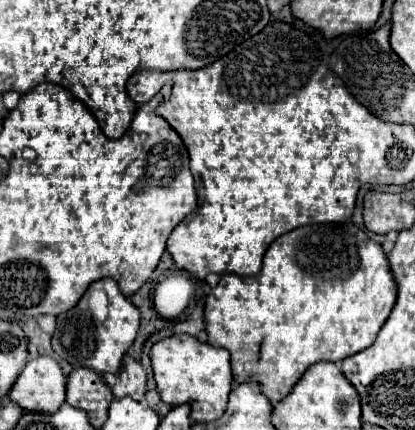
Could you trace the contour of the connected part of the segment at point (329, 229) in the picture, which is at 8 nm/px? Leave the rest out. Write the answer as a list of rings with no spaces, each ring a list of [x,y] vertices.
[[[351,221],[347,223],[327,223],[327,225],[305,225],[305,227],[297,227],[281,237],[277,237],[277,241],[273,241],[263,257],[263,267],[261,271],[255,275],[255,277],[241,277],[241,275],[221,275],[221,281],[219,285],[207,295],[207,307],[205,307],[205,329],[207,329],[207,335],[209,335],[209,343],[213,347],[223,347],[231,353],[231,369],[233,369],[233,379],[237,383],[243,383],[243,381],[257,381],[261,383],[261,389],[263,393],[269,397],[271,403],[275,401],[281,401],[285,395],[291,393],[291,389],[295,387],[295,383],[301,379],[301,375],[313,365],[313,363],[319,363],[319,361],[341,361],[349,355],[355,355],[363,349],[367,349],[379,329],[383,327],[383,323],[387,321],[387,317],[391,315],[391,309],[395,307],[395,299],[397,299],[397,285],[395,285],[395,279],[393,279],[393,273],[391,273],[391,267],[389,267],[389,261],[387,261],[387,255],[381,247],[381,243],[369,239],[357,225],[353,225]]]

